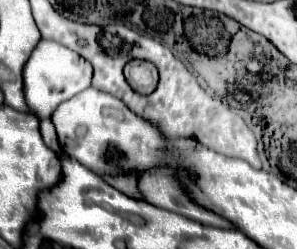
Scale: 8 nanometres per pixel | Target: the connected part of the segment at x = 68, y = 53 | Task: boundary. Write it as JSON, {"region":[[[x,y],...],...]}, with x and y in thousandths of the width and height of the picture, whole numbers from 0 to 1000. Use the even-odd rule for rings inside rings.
{"region":[[[138,157],[77,277],[91,422],[118,446],[131,478],[172,470],[172,454],[192,438],[199,414],[239,398],[246,382],[259,382],[266,365],[306,341],[306,301],[313,301],[313,277],[300,245],[266,229],[253,205],[199,181],[192,165]]]}

